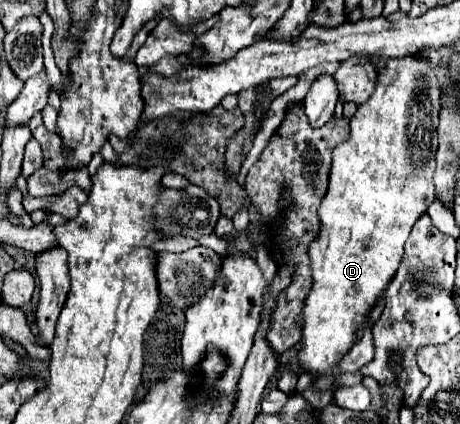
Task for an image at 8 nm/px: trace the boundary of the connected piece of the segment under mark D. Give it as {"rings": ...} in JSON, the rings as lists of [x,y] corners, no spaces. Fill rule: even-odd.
{"rings":[[[404,57],[404,61],[388,59],[378,71],[378,81],[372,97],[358,105],[350,119],[350,137],[332,151],[332,167],[328,175],[328,191],[318,209],[322,229],[312,241],[308,253],[312,261],[314,285],[304,301],[302,365],[312,373],[332,373],[338,361],[352,349],[366,315],[376,303],[380,291],[388,285],[404,255],[404,243],[412,225],[434,201],[434,153],[436,127],[440,111],[440,85],[430,67],[428,57]]]}

